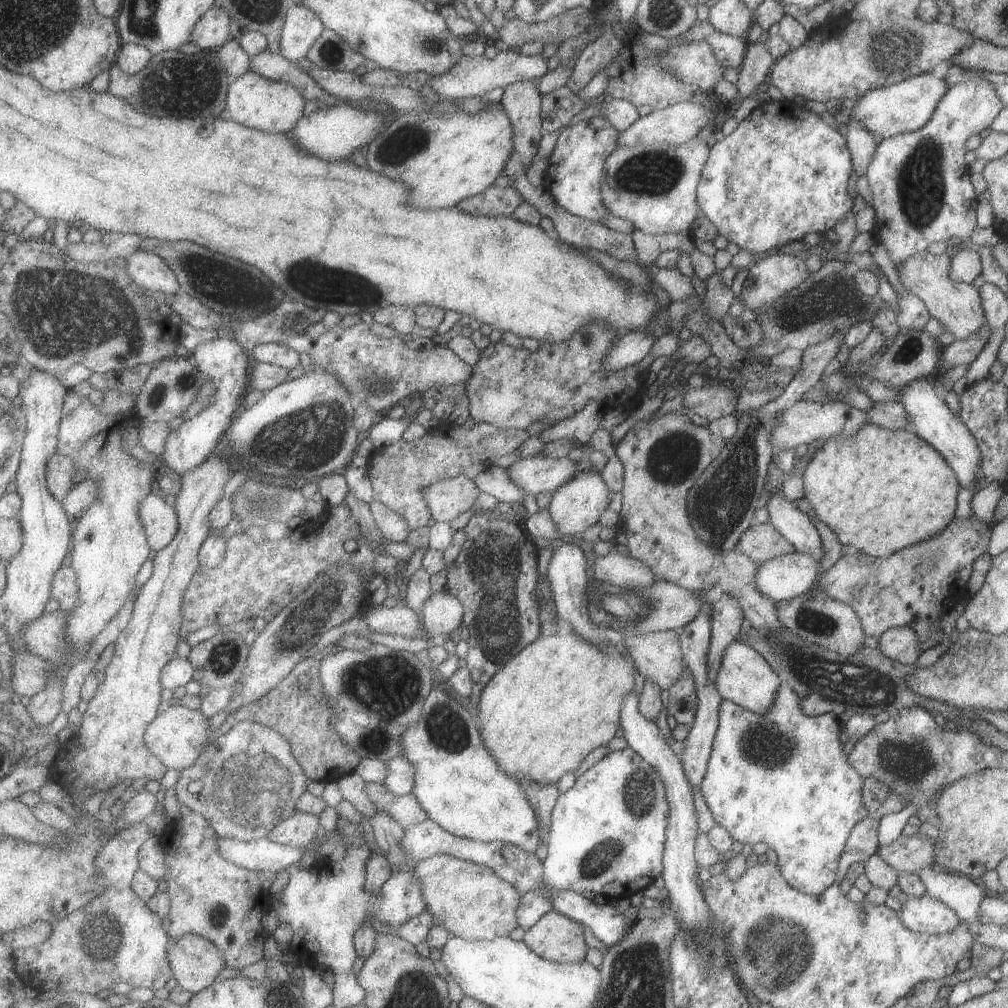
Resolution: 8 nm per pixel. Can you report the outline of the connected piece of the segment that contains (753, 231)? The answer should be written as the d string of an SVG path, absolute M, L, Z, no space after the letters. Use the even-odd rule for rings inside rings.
M769 100L754 108L732 134L724 135L712 146L698 183L698 206L726 240L742 250L760 254L800 242L808 234L824 236L826 231L834 230L835 225L852 212L855 204L856 197L848 192L848 178L853 172L851 152L836 127L792 101L776 105Z

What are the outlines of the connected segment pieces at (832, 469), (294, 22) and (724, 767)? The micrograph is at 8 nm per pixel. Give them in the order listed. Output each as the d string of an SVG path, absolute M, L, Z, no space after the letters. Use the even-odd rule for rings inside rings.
M869 422L862 424L860 430L854 436L850 436L850 438L846 438L846 436L828 438L823 446L811 455L806 470L803 472L803 486L804 497L810 502L818 519L834 532L834 536L838 537L838 542L840 542L841 546L846 545L852 551L857 550L871 557L883 559L888 558L894 552L898 552L898 550L902 550L902 548L906 548L906 546L918 544L922 540L932 538L934 534L942 532L955 516L958 490L960 490L957 476L954 474L954 470L948 466L944 457L923 438L920 438L912 429L905 430L900 428L900 430L890 430Z
M302 3L295 5L287 16L282 36L282 54L294 62L308 58L326 29L317 12Z
M781 683L780 686L778 686L778 690L776 690L776 701L770 706L770 710L764 712L762 716L760 716L760 714L754 714L754 712L750 712L749 710L744 710L744 708L738 706L738 704L731 700L723 699L722 702L720 702L719 727L715 739L713 740L711 756L707 766L707 775L700 785L702 797L707 803L710 812L712 812L716 825L726 828L733 840L738 840L738 842L741 842L743 845L750 844L754 846L757 842L765 842L768 847L776 852L778 856L778 870L780 870L786 882L792 886L792 888L798 890L798 892L807 895L822 894L824 890L834 884L834 881L837 879L839 858L847 844L848 836L851 835L852 828L857 826L860 820L864 820L866 816L870 816L870 812L866 806L864 806L862 800L864 778L858 774L858 770L852 768L852 765L847 760L847 755L844 752L845 744L842 744L840 740L841 725L842 723L838 716L832 714L832 712L818 716L807 715L802 710L800 697L794 692L794 689L786 683Z

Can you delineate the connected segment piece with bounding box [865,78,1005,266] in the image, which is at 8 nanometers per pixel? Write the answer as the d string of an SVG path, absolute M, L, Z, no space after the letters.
M970 78L968 82L962 82L962 84L957 84L956 86L952 86L949 88L942 96L942 100L938 102L938 106L936 106L936 110L932 112L932 118L920 128L920 130L916 130L914 132L906 132L900 133L896 136L892 137L884 137L883 139L879 139L878 148L876 148L876 152L874 152L874 156L872 156L872 162L870 162L870 166L868 166L868 170L866 170L866 178L868 180L868 184L870 186L869 190L865 193L867 198L873 200L874 212L875 212L875 225L873 226L873 237L874 241L876 241L875 245L882 244L884 248L886 248L888 253L888 258L894 262L895 266L902 266L904 264L904 260L908 260L908 258L912 258L912 256L924 256L928 250L928 246L930 244L934 244L934 242L946 241L950 244L951 238L957 236L962 241L967 241L971 237L973 230L976 229L976 208L978 208L978 200L977 194L974 186L972 186L971 182L971 171L969 165L966 164L964 160L964 155L966 154L966 141L974 134L981 134L983 130L990 127L992 122L1002 108L1004 108L1004 103L998 96L996 96L996 90L994 90L994 86L990 84L990 82L986 82L986 78Z

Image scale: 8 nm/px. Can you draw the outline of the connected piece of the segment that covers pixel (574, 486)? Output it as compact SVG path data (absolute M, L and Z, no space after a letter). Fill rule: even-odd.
M588 467L586 470L580 470L580 474L572 482L568 482L566 486L562 486L558 492L554 493L550 510L562 536L571 535L581 540L583 533L598 523L600 514L608 508L608 500L610 500L610 490L602 480L601 473L593 467Z

